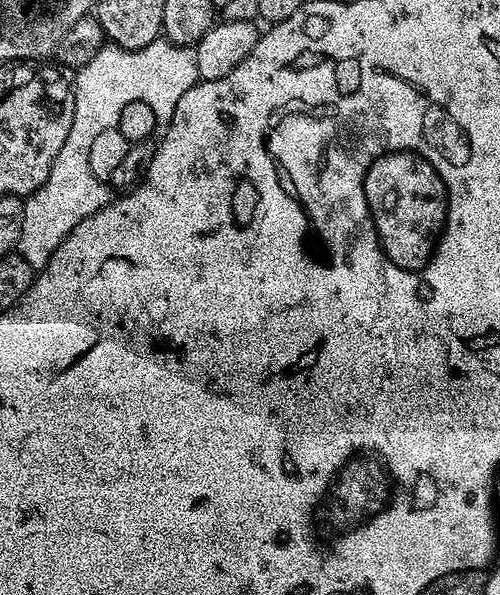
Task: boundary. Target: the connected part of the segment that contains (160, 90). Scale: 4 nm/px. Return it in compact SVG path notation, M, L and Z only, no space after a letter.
M163 37L132 51L124 47L104 45L97 53L93 53L93 57L84 67L74 72L75 100L73 126L69 129L69 137L65 137L65 145L61 145L61 153L57 153L57 161L53 161L53 169L49 171L45 185L41 185L32 195L23 199L25 221L21 221L21 237L17 251L25 261L29 261L31 267L41 269L47 264L53 253L57 253L61 243L77 229L77 225L81 225L85 217L93 217L93 213L100 211L113 198L112 188L104 180L93 177L93 169L89 169L89 152L93 140L104 129L118 127L121 121L121 109L125 109L125 105L133 101L145 101L145 105L154 107L156 112L170 113L177 109L177 101L181 101L181 97L185 97L191 86L198 82L200 77L197 73L197 57L194 50L169 43Z

